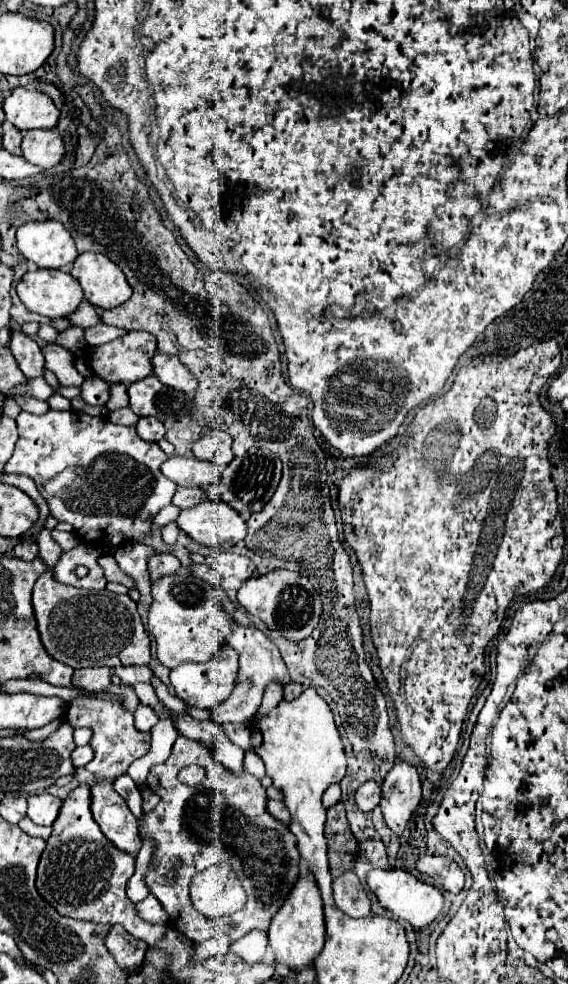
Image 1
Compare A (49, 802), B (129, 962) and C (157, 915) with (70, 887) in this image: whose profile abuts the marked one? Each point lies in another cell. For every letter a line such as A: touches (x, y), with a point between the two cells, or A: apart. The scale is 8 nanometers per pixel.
A: touches (58, 813)
B: touches (132, 934)
C: touches (145, 919)

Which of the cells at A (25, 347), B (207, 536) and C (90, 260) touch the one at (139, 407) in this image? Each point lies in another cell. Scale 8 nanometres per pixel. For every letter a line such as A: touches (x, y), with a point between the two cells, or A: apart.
A: apart
B: apart
C: apart

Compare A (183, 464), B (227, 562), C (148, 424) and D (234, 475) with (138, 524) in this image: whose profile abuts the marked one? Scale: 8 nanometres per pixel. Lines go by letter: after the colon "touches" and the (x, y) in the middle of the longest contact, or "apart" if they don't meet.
A: touches (165, 475)
B: apart
C: touches (142, 438)
D: apart

